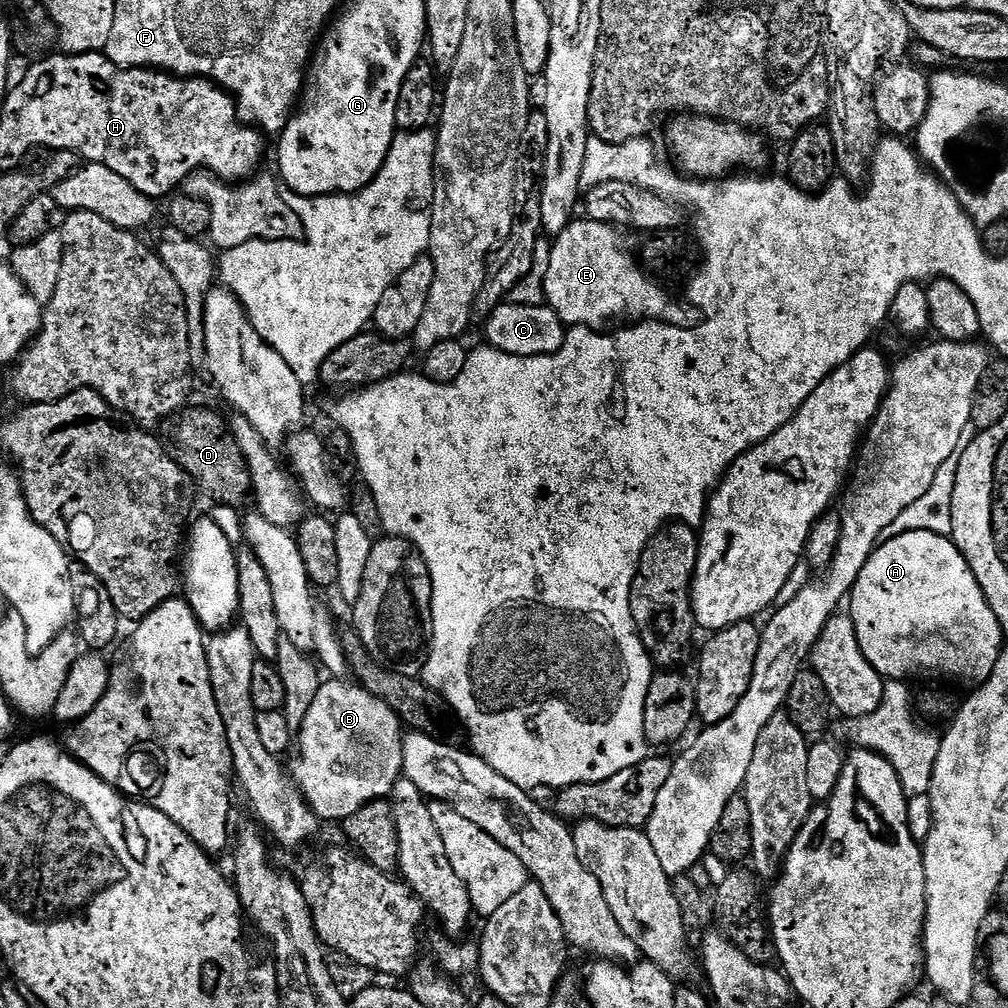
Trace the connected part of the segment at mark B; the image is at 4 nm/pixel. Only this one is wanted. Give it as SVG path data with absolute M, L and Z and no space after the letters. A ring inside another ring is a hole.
M328 678L321 683L313 706L298 727L300 753L292 768L290 764L290 776L296 779L295 787L299 795L304 797L312 813L324 822L342 822L364 804L385 799L391 793L392 785L401 779L404 770L402 725L396 711L385 700L379 700L366 689L348 682L344 678Z

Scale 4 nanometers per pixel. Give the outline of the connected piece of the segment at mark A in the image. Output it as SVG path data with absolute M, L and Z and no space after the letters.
M933 532L888 536L877 544L866 566L862 566L858 582L854 582L851 604L850 615L858 634L858 646L862 646L866 662L888 680L907 681L915 672L937 672L952 680L983 682L990 678L1005 647L1006 633L1001 630L998 618L994 618L994 610L990 610L966 558L949 537Z

